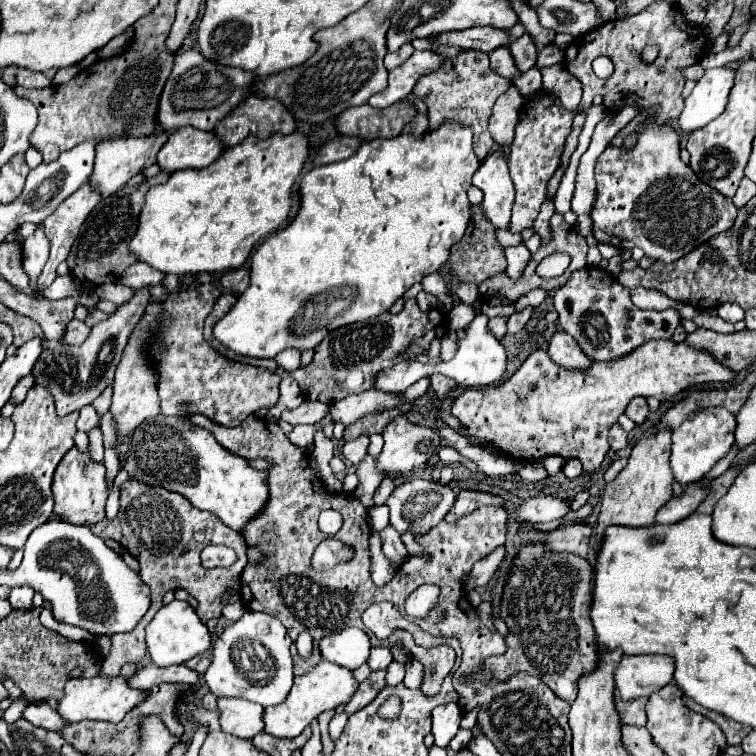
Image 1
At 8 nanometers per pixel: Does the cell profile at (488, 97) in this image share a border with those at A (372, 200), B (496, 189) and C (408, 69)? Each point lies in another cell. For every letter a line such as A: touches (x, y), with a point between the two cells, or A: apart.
A: touches (465, 126)
B: touches (488, 156)
C: touches (427, 73)

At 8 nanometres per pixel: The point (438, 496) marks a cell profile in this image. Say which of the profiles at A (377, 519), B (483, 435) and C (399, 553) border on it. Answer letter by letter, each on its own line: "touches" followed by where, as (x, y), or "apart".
A: touches (389, 511)
B: apart
C: touches (395, 528)

